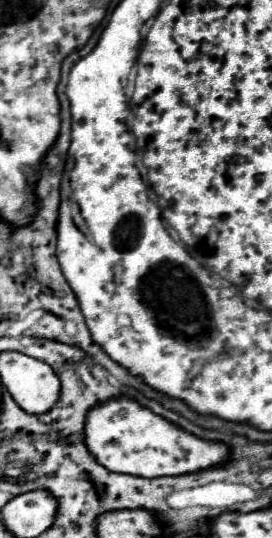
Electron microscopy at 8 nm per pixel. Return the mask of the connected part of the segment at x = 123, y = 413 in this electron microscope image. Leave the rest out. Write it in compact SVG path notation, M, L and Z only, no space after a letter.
M125 397L111 399L89 411L85 423L85 443L95 459L115 473L129 473L139 477L163 477L195 473L227 459L229 449L223 443L211 443L197 439L191 433L181 431L167 419L143 409L135 401Z

